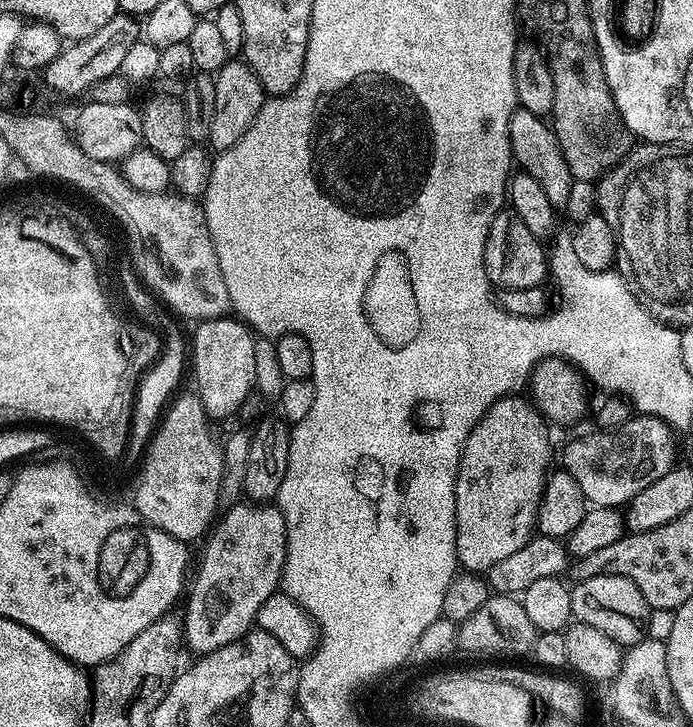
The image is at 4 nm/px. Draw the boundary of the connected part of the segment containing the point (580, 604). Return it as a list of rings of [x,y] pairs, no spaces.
[[[595,576],[579,581],[572,588],[572,614],[579,623],[602,630],[615,644],[631,646],[645,639],[650,609],[646,598],[642,598],[642,590],[630,578]]]

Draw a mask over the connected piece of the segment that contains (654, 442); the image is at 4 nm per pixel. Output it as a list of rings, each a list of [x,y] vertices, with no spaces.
[[[643,414],[633,415],[613,432],[593,431],[593,436],[580,436],[564,448],[563,471],[578,482],[589,505],[605,510],[627,506],[650,482],[658,482],[677,463],[673,429]]]

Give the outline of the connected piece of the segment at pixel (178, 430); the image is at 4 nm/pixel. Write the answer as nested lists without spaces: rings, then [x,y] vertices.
[[[177,395],[167,405],[158,427],[152,433],[151,443],[142,456],[144,469],[140,472],[140,485],[134,491],[139,519],[185,542],[193,542],[192,540],[198,539],[200,535],[203,537],[213,527],[222,508],[220,487],[224,485],[224,450],[221,441],[218,436],[216,440],[215,434],[212,433],[213,421],[204,409],[199,395],[191,395]]]

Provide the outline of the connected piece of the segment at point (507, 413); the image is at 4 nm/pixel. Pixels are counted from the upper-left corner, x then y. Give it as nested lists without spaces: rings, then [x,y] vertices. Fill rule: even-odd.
[[[513,394],[501,396],[499,400],[495,400],[488,407],[492,411],[492,416],[483,416],[476,423],[472,428],[472,433],[465,438],[460,449],[460,475],[456,477],[456,558],[459,567],[472,574],[487,573],[488,568],[494,566],[494,562],[502,562],[502,558],[507,558],[517,550],[522,550],[522,546],[526,546],[526,542],[532,539],[536,528],[536,515],[532,512],[532,508],[538,508],[540,505],[540,499],[536,497],[536,492],[544,492],[545,480],[541,478],[540,472],[550,472],[550,461],[544,457],[544,448],[550,443],[550,437],[544,433],[546,424],[540,412],[529,401],[528,405],[522,397],[523,395]]]

